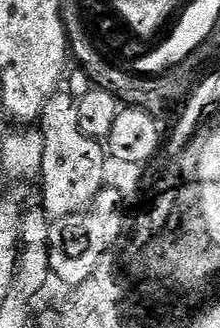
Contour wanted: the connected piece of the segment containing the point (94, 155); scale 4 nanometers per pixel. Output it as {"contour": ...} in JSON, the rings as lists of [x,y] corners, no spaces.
{"contour":[[[56,92],[49,103],[45,103],[41,118],[41,130],[45,139],[41,205],[51,215],[78,214],[87,209],[105,186],[105,163],[108,159],[104,146],[81,131],[78,100],[63,92]]]}

